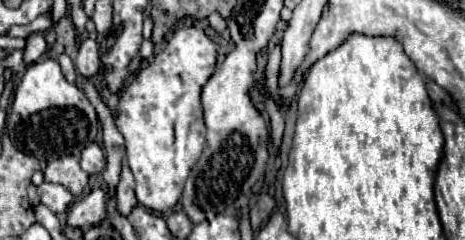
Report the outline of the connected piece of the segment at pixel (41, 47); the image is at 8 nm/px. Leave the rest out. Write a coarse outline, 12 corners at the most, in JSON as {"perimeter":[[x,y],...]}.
{"perimeter":[[44,33],[26,39],[26,61],[36,61],[46,51]]}

